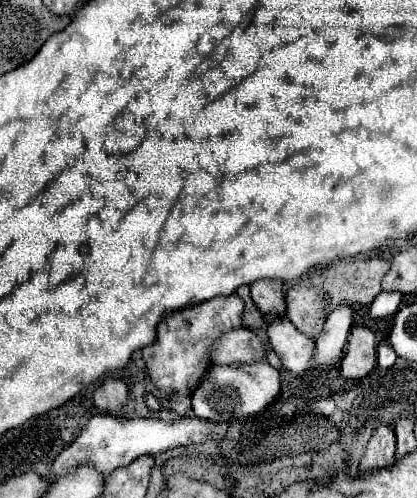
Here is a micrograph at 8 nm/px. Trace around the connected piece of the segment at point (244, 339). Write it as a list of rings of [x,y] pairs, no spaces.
[[[233,328],[215,338],[211,348],[213,364],[257,362],[265,358],[265,342],[247,328]]]

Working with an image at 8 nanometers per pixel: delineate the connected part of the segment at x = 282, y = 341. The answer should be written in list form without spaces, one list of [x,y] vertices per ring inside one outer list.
[[[285,316],[277,318],[275,322],[269,324],[267,336],[269,336],[269,342],[271,342],[275,354],[279,356],[283,368],[287,368],[295,376],[303,374],[309,368],[315,342],[311,338],[307,338],[305,334],[301,334],[291,324],[291,320],[287,320]]]

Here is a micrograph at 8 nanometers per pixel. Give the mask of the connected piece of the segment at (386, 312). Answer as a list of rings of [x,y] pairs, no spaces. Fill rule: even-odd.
[[[381,292],[373,304],[369,306],[369,316],[371,318],[387,318],[387,316],[393,316],[399,306],[401,306],[401,294],[399,292]]]

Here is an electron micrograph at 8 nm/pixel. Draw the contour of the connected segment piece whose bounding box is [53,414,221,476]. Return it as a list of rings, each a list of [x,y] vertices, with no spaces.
[[[97,414],[87,422],[81,436],[57,456],[53,464],[53,472],[55,476],[63,476],[65,472],[71,472],[73,468],[77,468],[77,464],[91,462],[91,464],[97,464],[97,468],[101,468],[105,476],[109,476],[113,470],[131,464],[135,458],[143,454],[161,454],[165,450],[179,448],[179,446],[195,446],[209,438],[217,438],[219,434],[221,430],[217,422],[199,420],[199,418],[181,418],[177,422],[163,422],[163,420],[119,418],[113,414]]]

